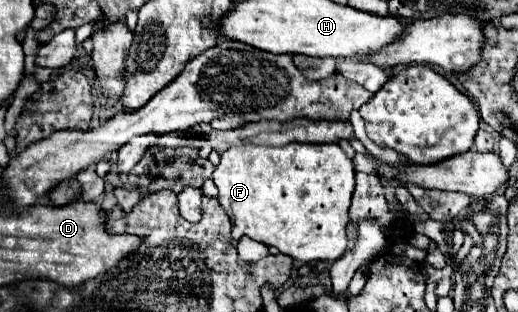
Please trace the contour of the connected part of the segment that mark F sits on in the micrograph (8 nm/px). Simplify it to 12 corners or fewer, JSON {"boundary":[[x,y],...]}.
{"boundary":[[338,143],[234,145],[212,179],[246,235],[344,255],[354,167]]}

